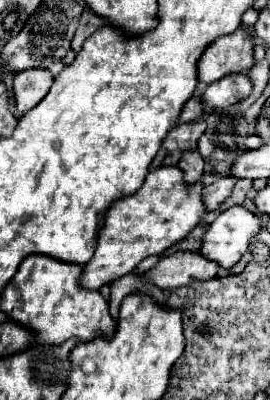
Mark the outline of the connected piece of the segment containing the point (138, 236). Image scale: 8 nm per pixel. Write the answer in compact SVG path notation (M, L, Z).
M160 166L158 170L148 172L142 188L134 196L120 198L118 204L110 204L104 228L98 232L96 252L80 276L82 288L98 290L112 284L114 280L134 272L144 258L152 254L160 256L164 250L186 238L204 214L202 186L204 184L198 182L196 186L186 188L180 168Z

